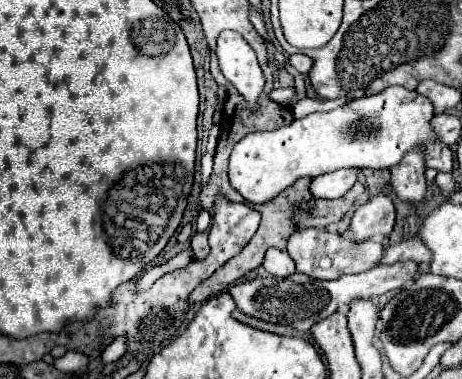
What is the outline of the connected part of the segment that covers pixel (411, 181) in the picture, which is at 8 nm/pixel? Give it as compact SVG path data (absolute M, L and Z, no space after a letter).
M416 146L414 152L406 152L406 156L390 168L390 186L392 192L406 204L418 204L426 196L426 178L424 178L424 156L422 146Z

